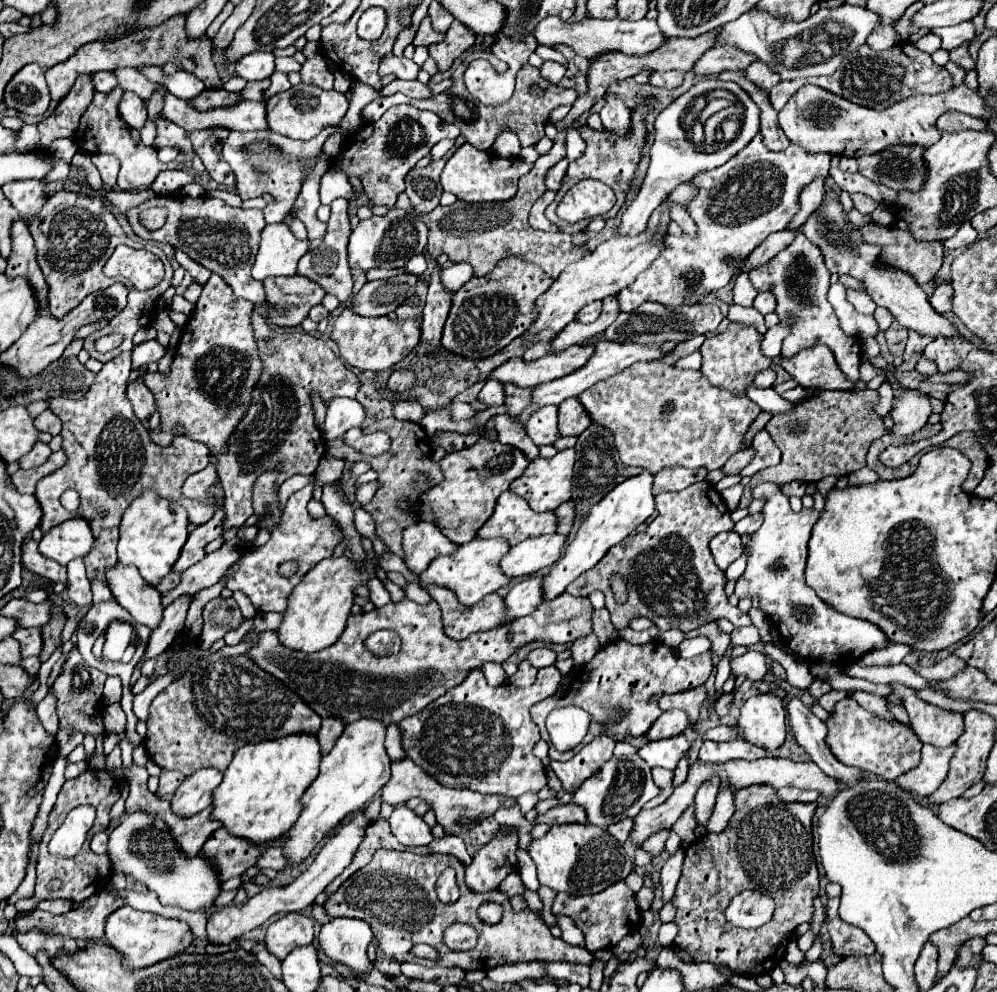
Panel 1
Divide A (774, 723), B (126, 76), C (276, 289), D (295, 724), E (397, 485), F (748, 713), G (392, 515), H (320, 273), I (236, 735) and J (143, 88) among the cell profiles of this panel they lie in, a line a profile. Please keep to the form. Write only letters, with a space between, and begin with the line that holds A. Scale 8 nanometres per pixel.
A F
B J
C
D I
E G
H

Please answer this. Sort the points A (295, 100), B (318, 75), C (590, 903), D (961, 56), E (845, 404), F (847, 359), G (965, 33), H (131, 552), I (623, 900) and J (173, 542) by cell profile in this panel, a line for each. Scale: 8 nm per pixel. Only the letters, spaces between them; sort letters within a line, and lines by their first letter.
A
B
C I
D
E
F
G
H J

